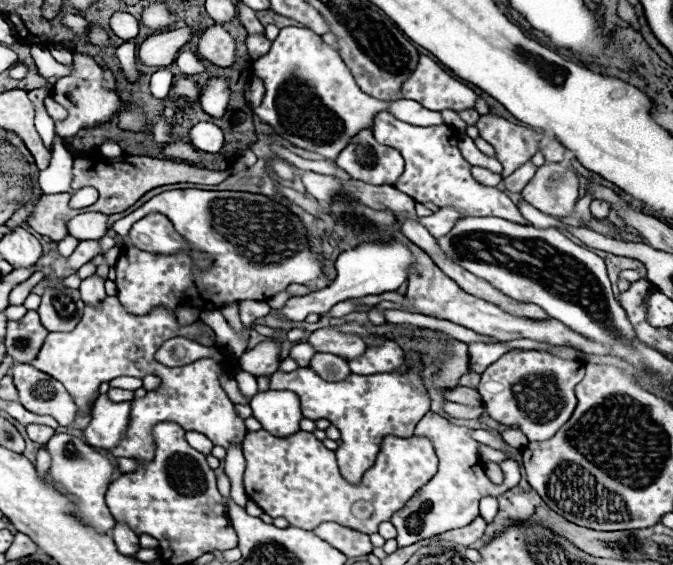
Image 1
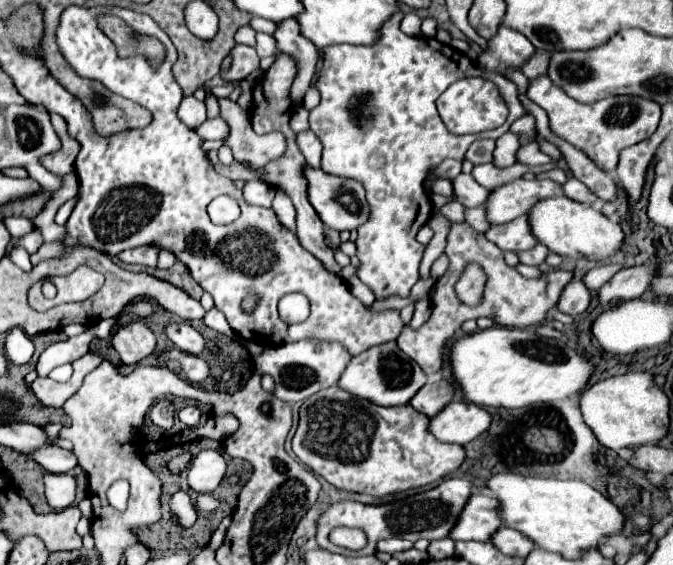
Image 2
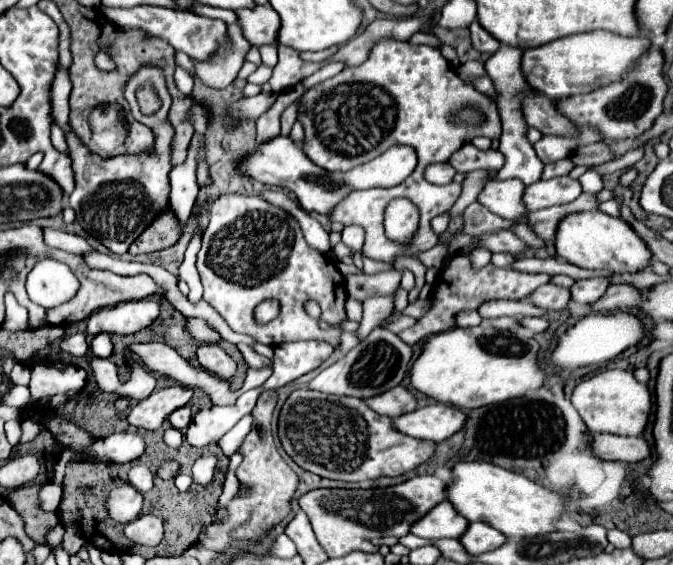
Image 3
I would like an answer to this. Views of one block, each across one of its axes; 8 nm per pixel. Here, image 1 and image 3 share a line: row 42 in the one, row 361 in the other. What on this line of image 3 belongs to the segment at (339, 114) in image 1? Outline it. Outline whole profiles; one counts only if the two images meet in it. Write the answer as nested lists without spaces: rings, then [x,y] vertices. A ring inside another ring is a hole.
[[[318,340],[308,342],[286,342],[280,346],[274,346],[274,358],[272,358],[272,376],[268,382],[258,388],[256,394],[262,390],[278,390],[300,376],[316,370],[322,362],[326,362],[332,354],[332,346]]]

